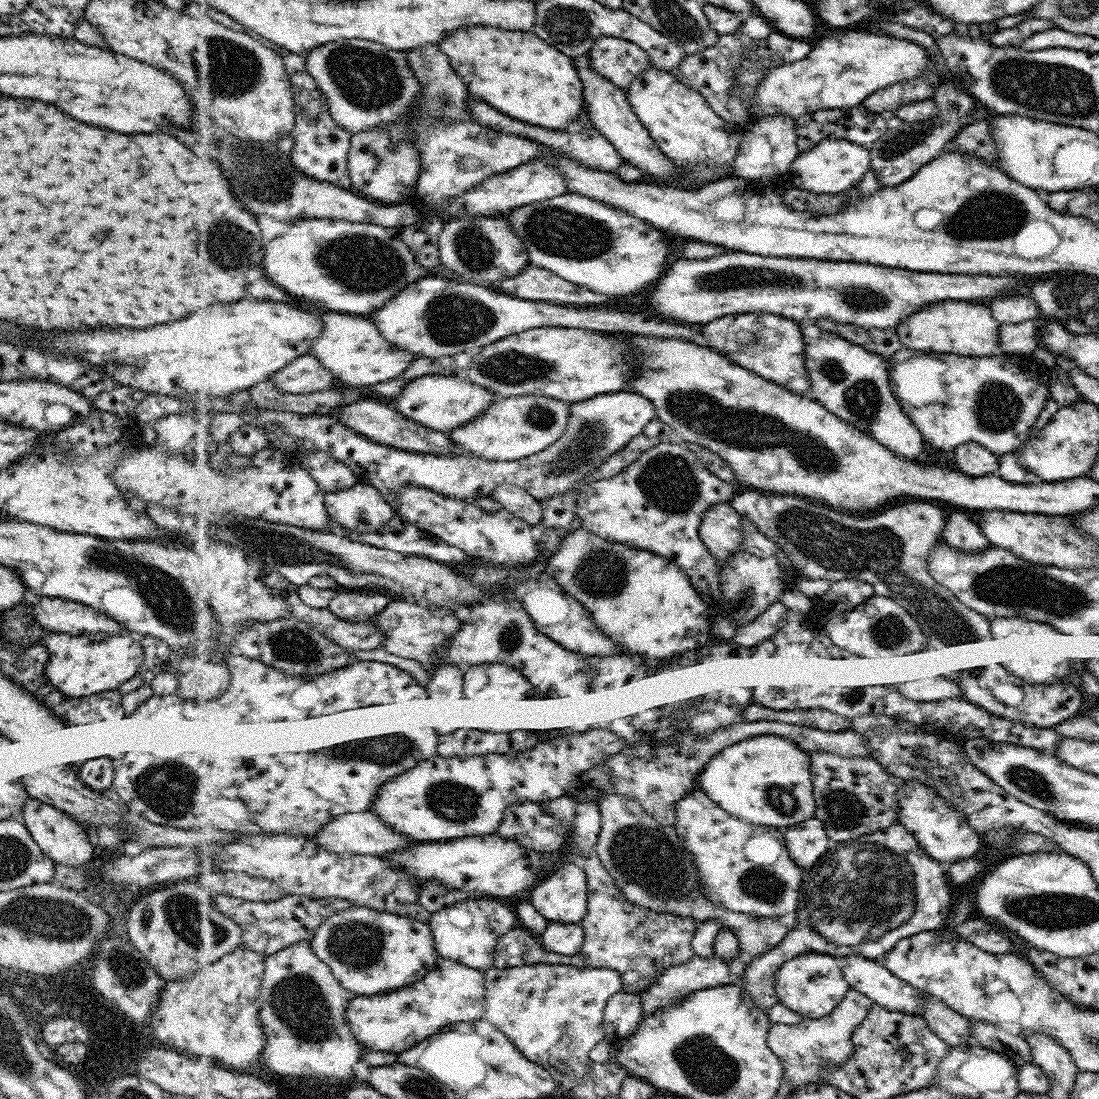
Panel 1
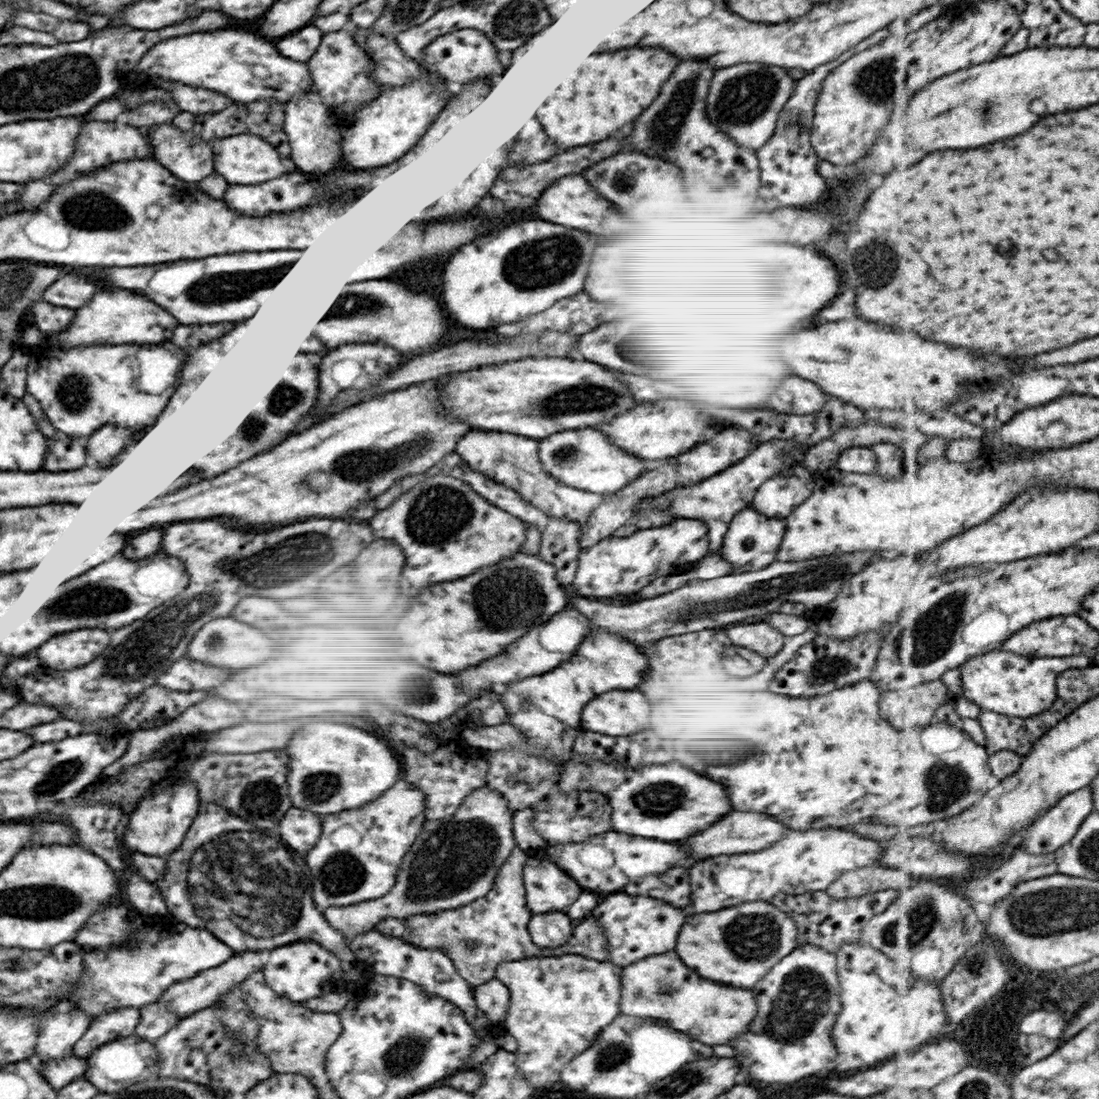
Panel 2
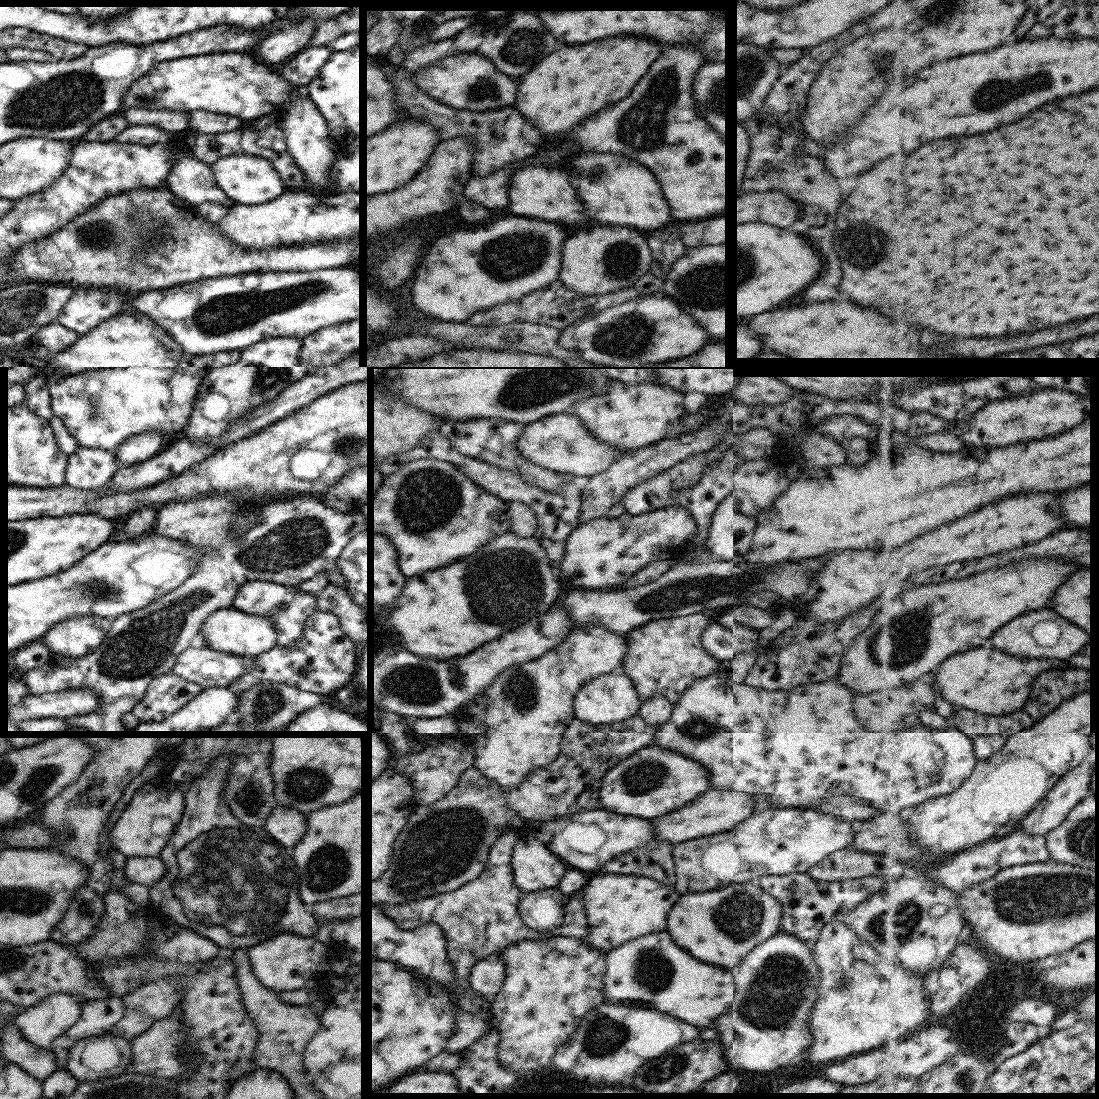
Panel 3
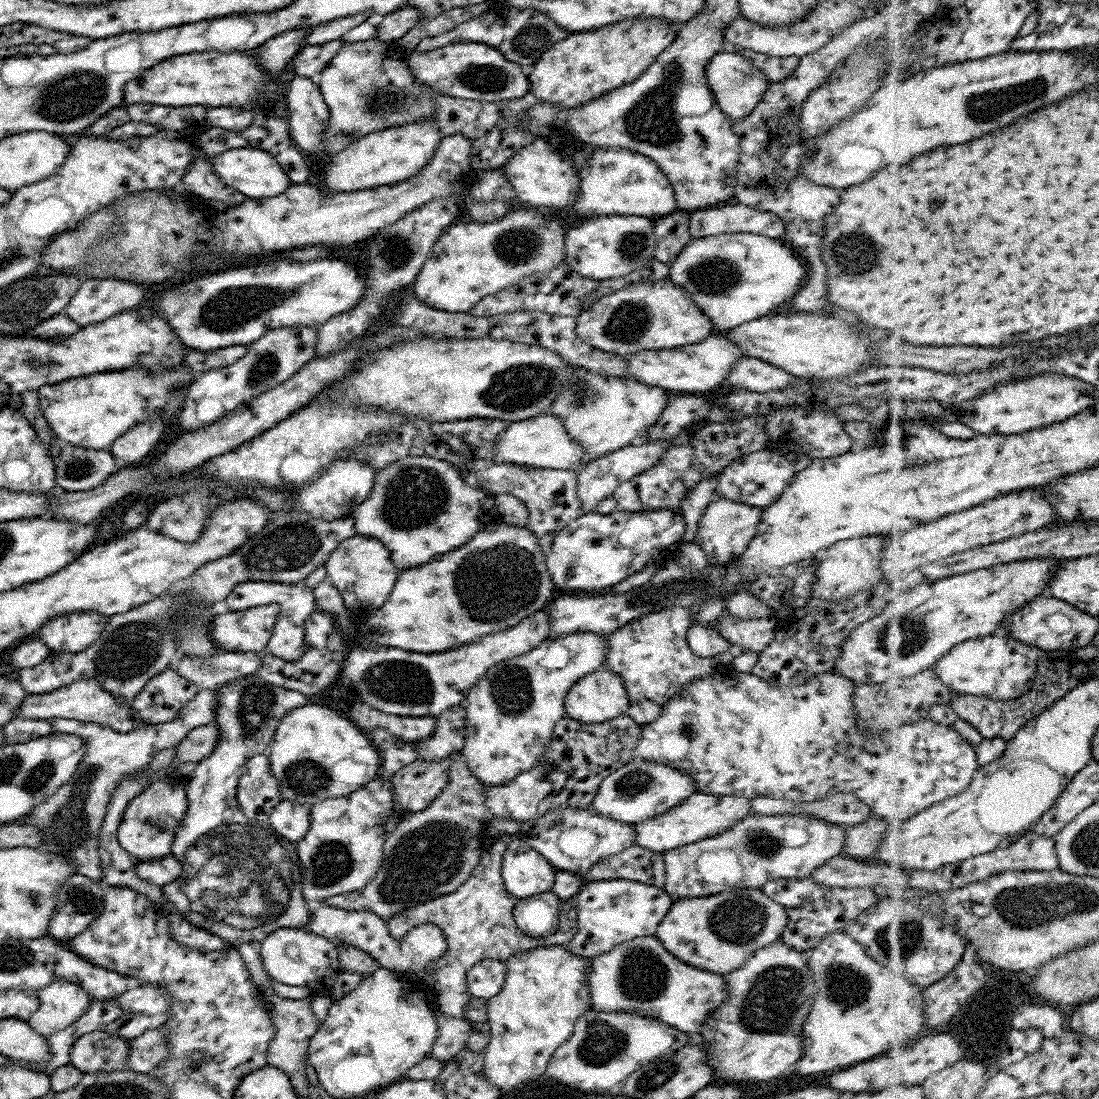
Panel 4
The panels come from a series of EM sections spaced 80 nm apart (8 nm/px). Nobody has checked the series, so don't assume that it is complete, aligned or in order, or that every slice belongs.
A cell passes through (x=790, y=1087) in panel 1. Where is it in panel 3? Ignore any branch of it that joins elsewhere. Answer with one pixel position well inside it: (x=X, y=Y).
(x=282, y=1030)

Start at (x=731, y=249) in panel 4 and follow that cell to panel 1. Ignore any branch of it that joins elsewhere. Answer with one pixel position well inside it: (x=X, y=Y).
(x=352, y=267)

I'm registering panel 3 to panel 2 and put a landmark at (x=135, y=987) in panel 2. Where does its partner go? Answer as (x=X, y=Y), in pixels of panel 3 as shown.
(x=120, y=982)

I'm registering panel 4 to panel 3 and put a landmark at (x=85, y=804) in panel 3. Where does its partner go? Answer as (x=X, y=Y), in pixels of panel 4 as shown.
(x=91, y=800)

